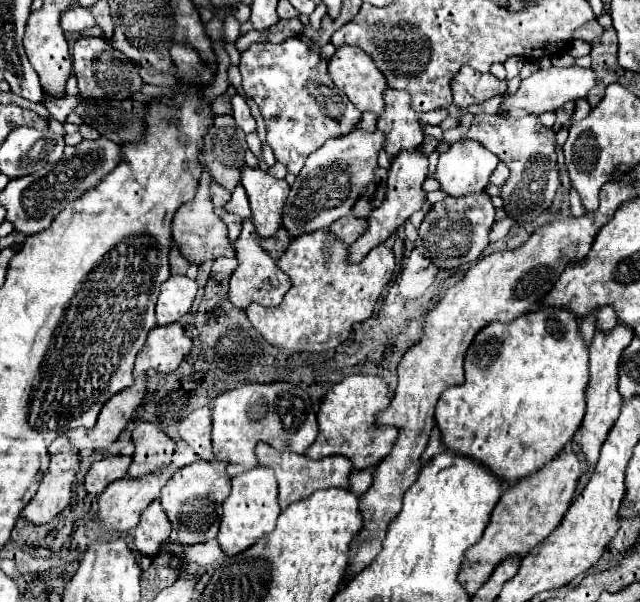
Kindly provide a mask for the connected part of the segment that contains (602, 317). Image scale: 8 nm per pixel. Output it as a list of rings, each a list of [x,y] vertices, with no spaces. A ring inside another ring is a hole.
[[[604,306],[600,309],[596,317],[596,329],[603,332],[611,331],[617,324],[617,316],[611,306]]]

